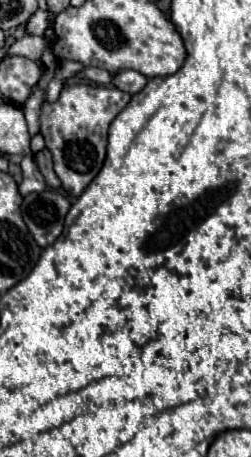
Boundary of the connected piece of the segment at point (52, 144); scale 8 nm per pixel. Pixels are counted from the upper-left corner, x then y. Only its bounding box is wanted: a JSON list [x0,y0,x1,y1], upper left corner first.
[41,86,131,200]

